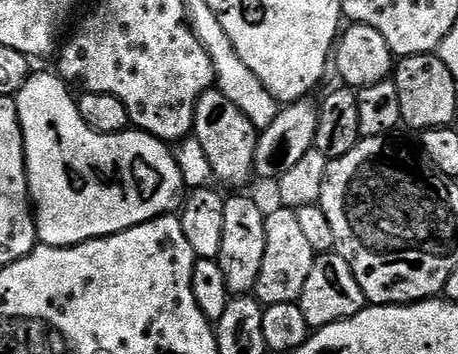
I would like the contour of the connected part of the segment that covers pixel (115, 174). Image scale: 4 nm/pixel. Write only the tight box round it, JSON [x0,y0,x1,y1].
[16,73,184,247]

